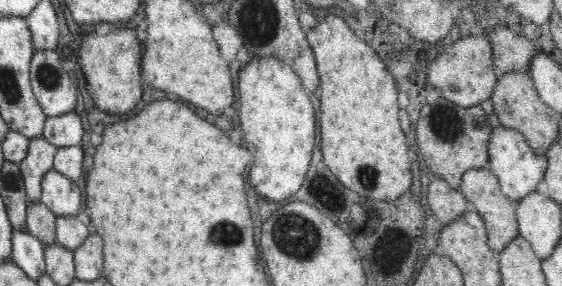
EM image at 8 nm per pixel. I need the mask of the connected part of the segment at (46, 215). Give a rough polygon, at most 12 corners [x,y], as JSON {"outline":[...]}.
{"outline":[[27,201],[27,230],[42,245],[56,241],[54,212]]}

